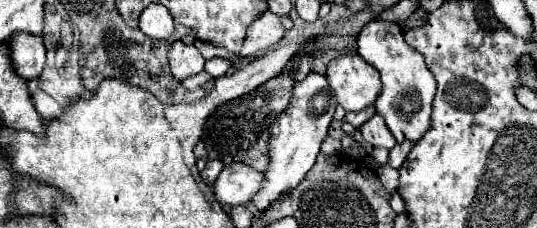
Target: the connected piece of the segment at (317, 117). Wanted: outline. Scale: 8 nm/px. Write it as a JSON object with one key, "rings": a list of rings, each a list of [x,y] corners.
{"rings":[[[309,74],[303,82],[297,82],[293,88],[293,96],[289,100],[289,106],[285,108],[285,116],[279,116],[275,124],[269,126],[269,146],[267,146],[267,158],[269,166],[263,172],[265,180],[261,190],[249,200],[249,204],[257,212],[265,212],[275,204],[277,200],[285,198],[291,190],[295,190],[305,174],[313,168],[323,138],[327,136],[329,124],[333,120],[335,112],[335,100],[333,92],[329,90],[329,82],[321,74]]]}

